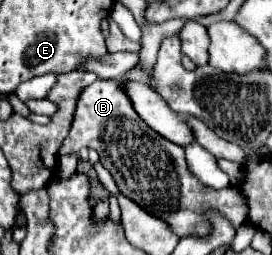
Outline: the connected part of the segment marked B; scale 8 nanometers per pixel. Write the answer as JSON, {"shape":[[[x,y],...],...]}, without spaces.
{"shape":[[[98,79],[80,91],[70,135],[64,139],[60,155],[78,153],[82,147],[96,149],[100,153],[102,165],[112,173],[116,185],[120,187],[120,193],[152,215],[166,219],[166,223],[170,223],[180,237],[188,233],[208,233],[208,223],[204,219],[206,209],[224,213],[234,227],[244,223],[248,219],[248,203],[240,187],[230,185],[220,191],[204,189],[190,175],[184,149],[160,137],[138,117],[138,113],[132,111],[132,103],[122,91],[122,81],[124,79]]]}

